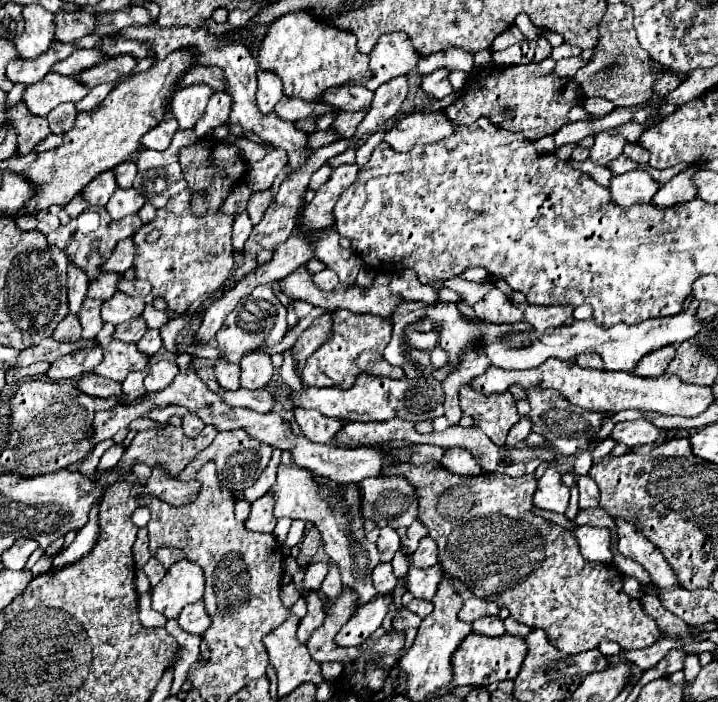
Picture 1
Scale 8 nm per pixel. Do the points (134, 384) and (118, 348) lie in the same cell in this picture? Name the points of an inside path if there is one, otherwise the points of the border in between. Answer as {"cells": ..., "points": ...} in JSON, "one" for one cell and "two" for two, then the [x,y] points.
{"cells":"two","points":[[121,383],[126,379],[126,376],[128,376],[130,372],[142,371],[144,370],[144,368],[149,367]]}

